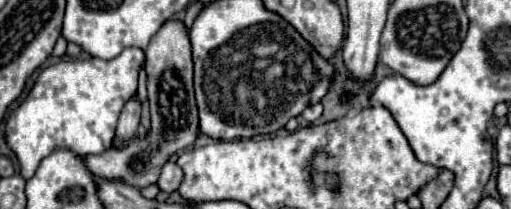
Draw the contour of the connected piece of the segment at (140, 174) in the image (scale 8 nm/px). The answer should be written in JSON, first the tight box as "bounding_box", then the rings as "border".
{"bounding_box":[81,20,199,188],"border":[[[167,20],[159,32],[153,36],[145,50],[147,62],[147,92],[151,106],[151,130],[145,140],[133,140],[127,148],[109,148],[97,156],[81,156],[85,168],[99,178],[121,178],[123,182],[145,188],[157,182],[159,172],[167,158],[181,148],[187,148],[195,142],[199,132],[199,118],[193,94],[193,60],[191,60],[191,42],[187,28],[181,20]]]}

